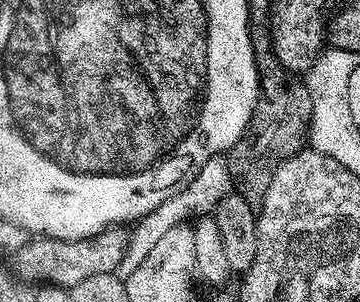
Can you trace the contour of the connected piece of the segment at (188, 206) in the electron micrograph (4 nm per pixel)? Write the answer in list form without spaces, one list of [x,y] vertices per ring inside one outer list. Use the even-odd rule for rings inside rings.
[[[218,154],[208,159],[208,162],[204,163],[197,175],[183,186],[181,192],[174,193],[156,211],[149,213],[137,222],[136,229],[138,231],[134,233],[132,231],[129,236],[124,257],[121,259],[118,268],[118,275],[125,279],[134,273],[140,267],[140,264],[145,261],[150,250],[159,242],[161,236],[176,224],[193,220],[194,214],[198,217],[209,212],[211,214],[217,208],[219,202],[222,201],[222,198],[231,192],[233,185],[234,177],[230,171],[229,158],[225,154]]]

